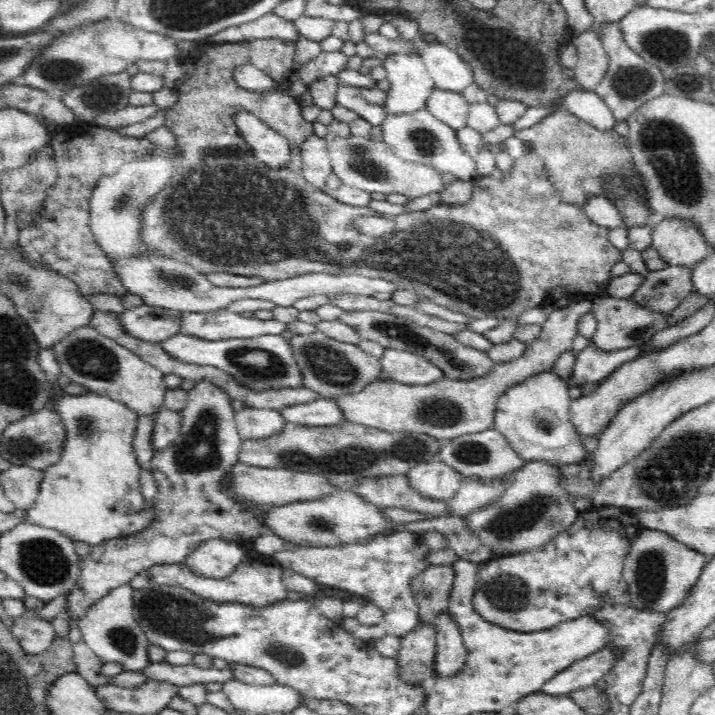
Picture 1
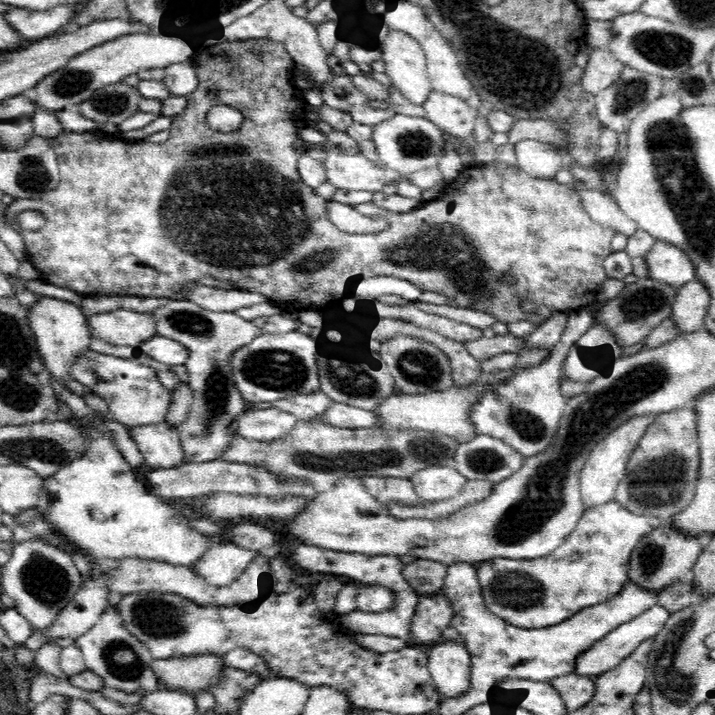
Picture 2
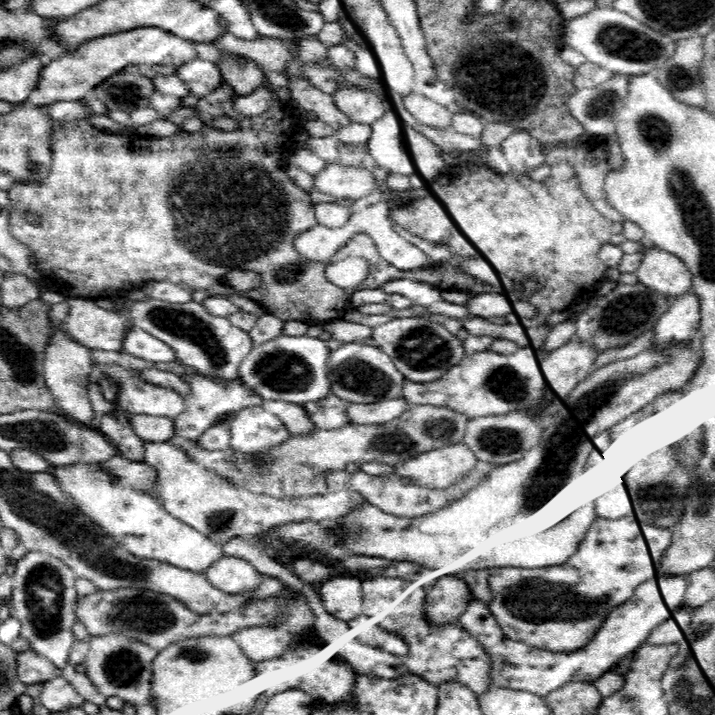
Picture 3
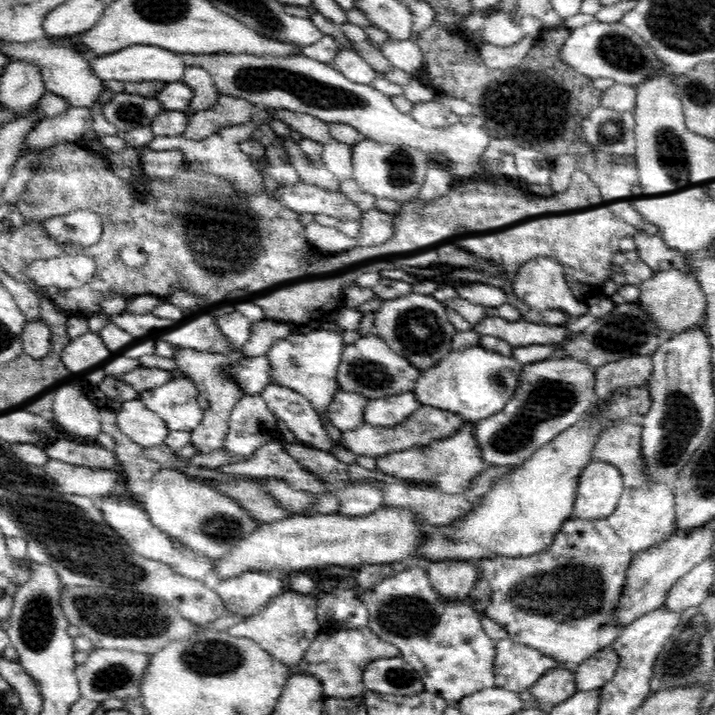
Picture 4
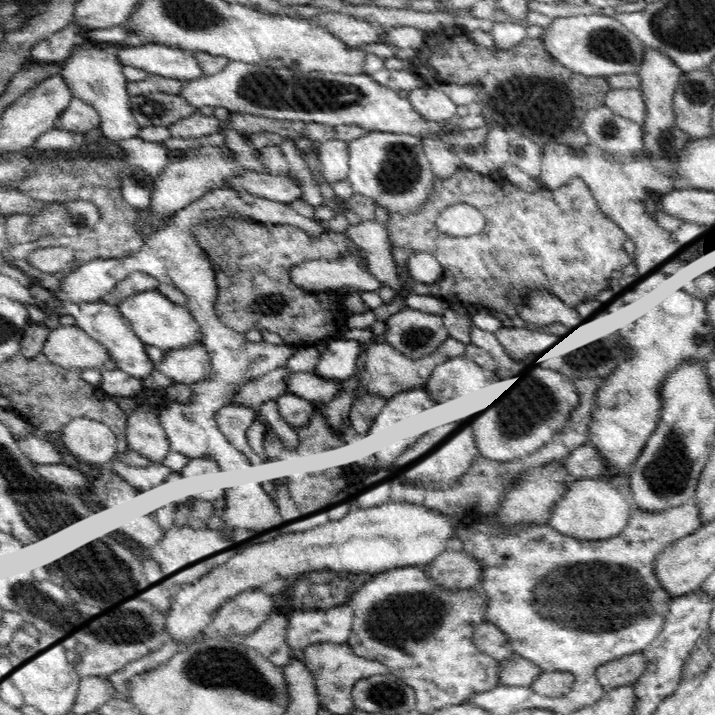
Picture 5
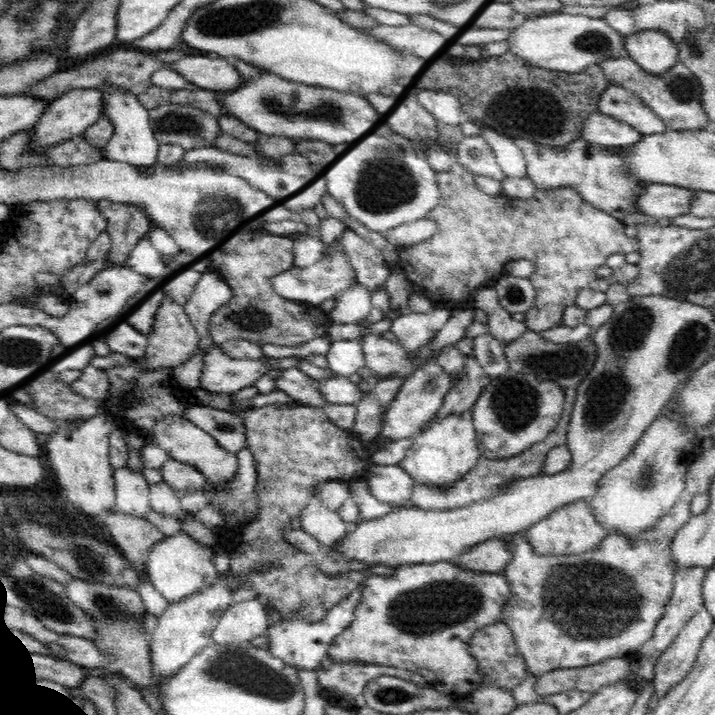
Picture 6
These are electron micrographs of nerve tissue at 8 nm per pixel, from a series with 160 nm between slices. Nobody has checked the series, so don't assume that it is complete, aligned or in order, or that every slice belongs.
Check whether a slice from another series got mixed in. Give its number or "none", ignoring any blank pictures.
none

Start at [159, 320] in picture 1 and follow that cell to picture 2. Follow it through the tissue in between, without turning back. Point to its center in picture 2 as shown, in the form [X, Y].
[121, 328]

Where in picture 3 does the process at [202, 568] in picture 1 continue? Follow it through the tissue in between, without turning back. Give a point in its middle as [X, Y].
[231, 575]

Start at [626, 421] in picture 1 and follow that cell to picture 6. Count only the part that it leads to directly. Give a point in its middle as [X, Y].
[573, 530]

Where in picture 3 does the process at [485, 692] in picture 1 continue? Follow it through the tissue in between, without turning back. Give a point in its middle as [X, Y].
[515, 666]

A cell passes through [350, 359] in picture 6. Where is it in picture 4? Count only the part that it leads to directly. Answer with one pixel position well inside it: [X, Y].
[308, 364]

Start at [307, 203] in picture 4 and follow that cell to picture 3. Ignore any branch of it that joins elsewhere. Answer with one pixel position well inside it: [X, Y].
[341, 182]

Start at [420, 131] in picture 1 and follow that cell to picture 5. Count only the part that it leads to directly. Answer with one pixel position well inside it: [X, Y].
[389, 167]

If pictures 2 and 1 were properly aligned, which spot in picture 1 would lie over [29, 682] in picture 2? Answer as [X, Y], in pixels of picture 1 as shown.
[32, 678]

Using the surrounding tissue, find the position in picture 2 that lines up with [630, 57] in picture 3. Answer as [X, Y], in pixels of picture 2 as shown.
[648, 64]

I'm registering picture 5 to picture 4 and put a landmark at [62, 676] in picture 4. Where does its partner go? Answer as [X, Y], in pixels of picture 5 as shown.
[65, 683]

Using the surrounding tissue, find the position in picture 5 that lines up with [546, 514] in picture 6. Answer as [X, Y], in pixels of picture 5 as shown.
[553, 515]

